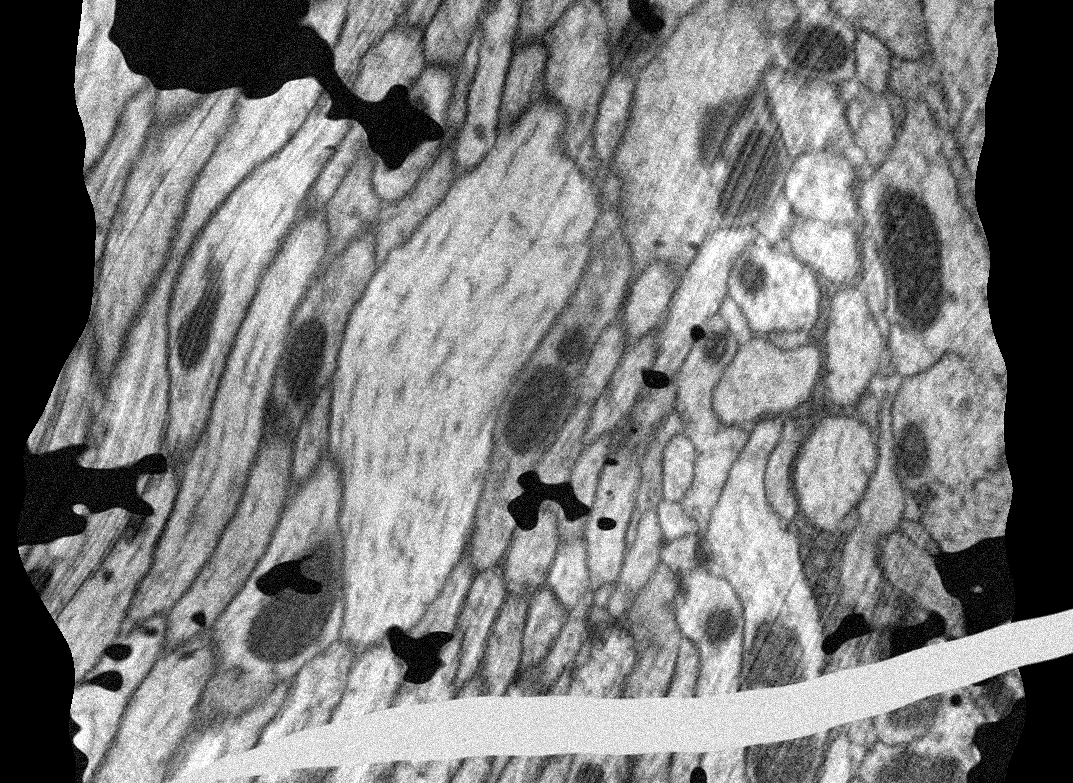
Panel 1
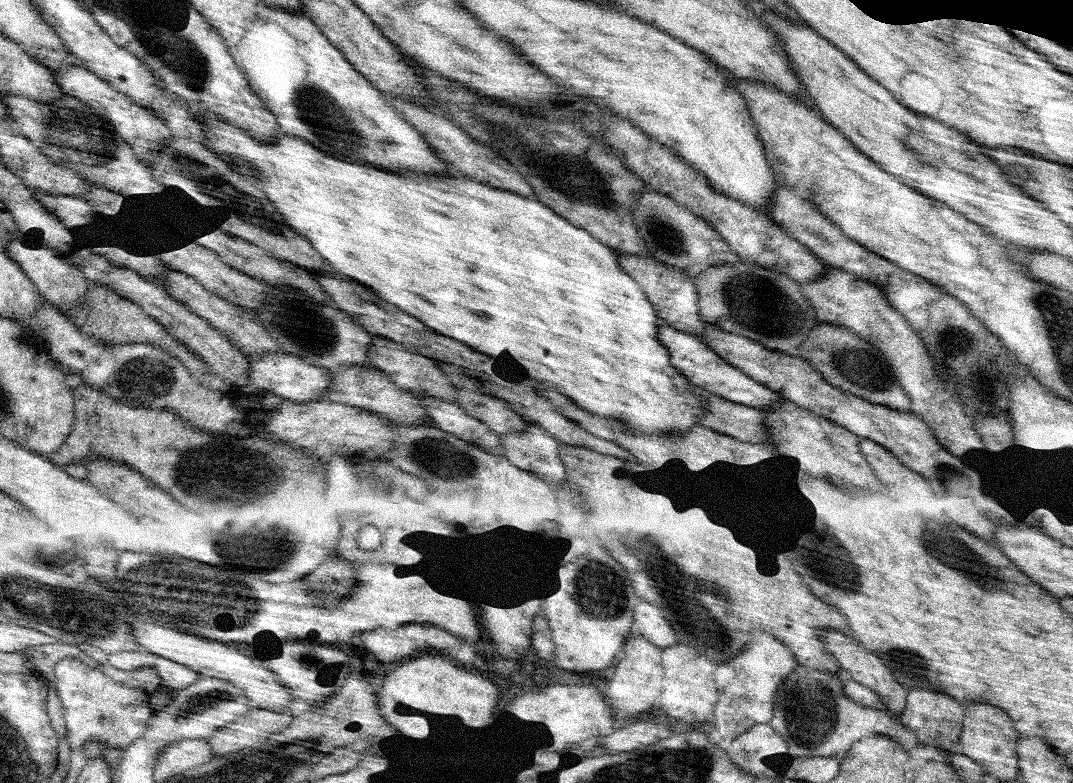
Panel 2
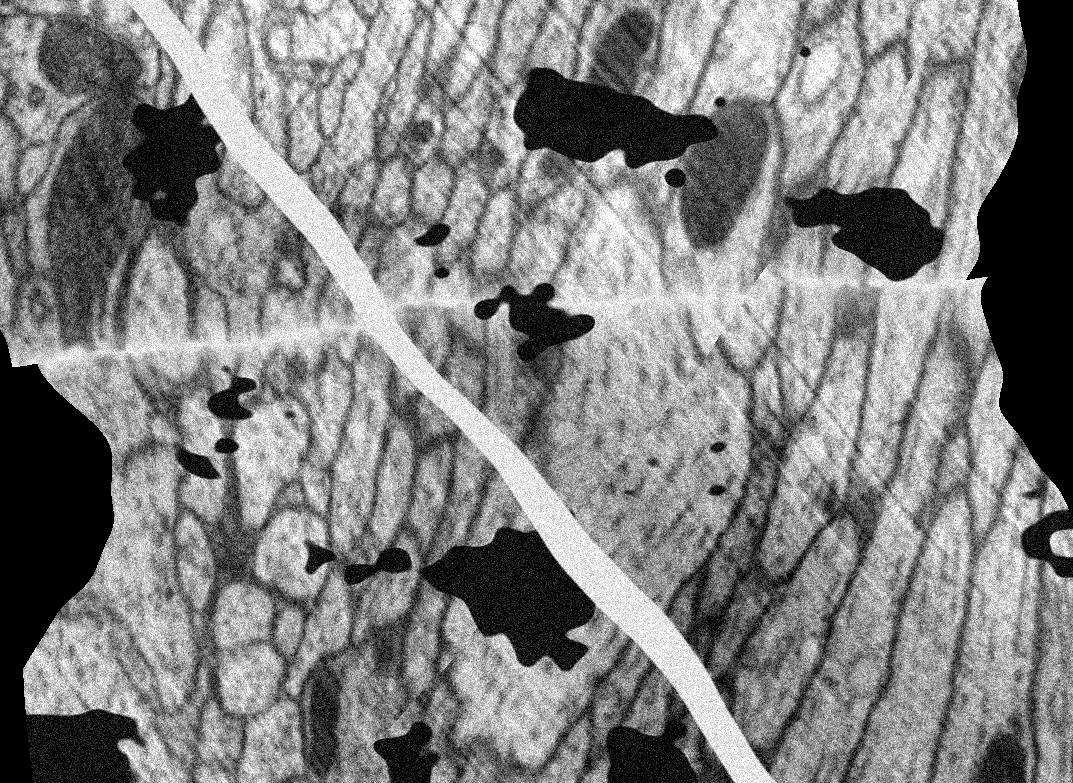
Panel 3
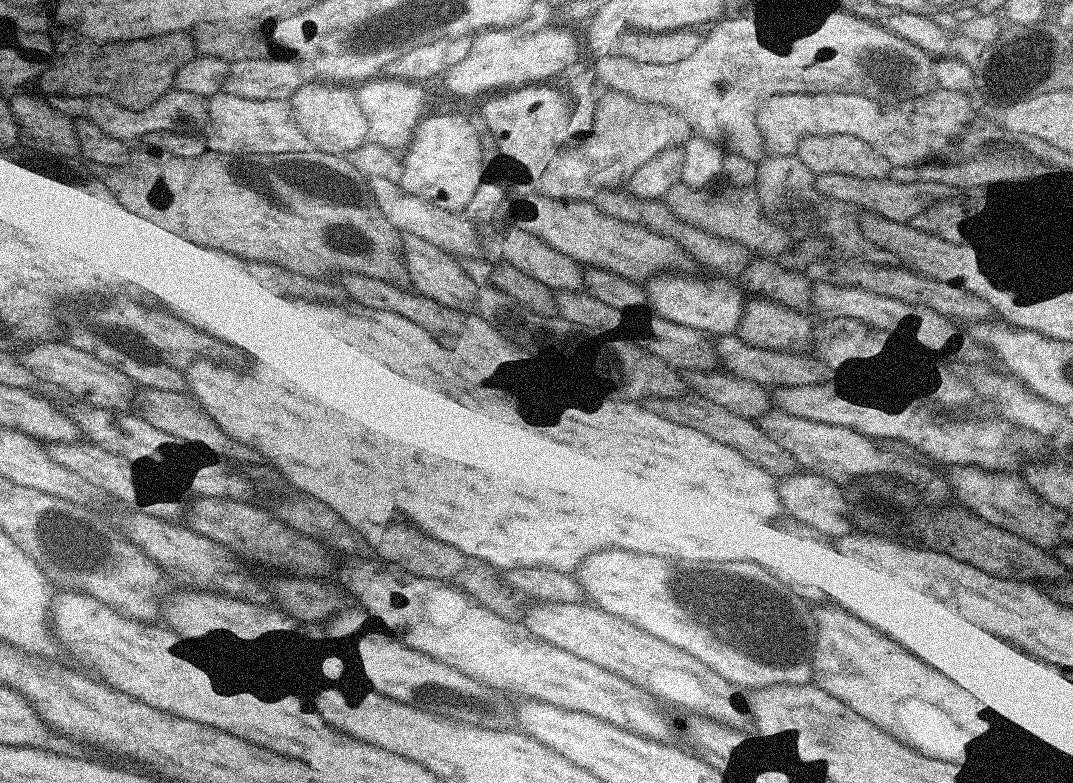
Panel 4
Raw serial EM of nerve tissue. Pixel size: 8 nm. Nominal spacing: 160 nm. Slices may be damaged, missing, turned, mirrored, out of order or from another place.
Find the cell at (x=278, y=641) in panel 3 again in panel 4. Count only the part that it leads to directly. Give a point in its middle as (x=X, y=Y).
(x=372, y=159)

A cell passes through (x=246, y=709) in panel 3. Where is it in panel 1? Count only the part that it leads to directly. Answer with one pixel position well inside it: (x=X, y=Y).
(x=819, y=188)

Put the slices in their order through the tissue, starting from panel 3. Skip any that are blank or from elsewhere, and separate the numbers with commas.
3, 4, 1, 2

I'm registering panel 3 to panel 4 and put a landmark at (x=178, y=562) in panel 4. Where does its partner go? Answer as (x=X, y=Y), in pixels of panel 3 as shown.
(x=739, y=683)

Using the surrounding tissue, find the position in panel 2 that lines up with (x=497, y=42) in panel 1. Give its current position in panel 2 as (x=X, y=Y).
(x=840, y=425)

